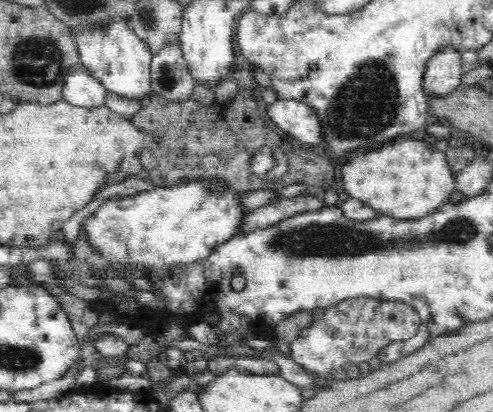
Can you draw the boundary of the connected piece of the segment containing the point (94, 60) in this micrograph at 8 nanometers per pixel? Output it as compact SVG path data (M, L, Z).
M116 21L103 29L78 33L76 37L79 42L79 67L100 81L106 92L138 102L155 93L151 74L152 51L130 30L128 24Z

